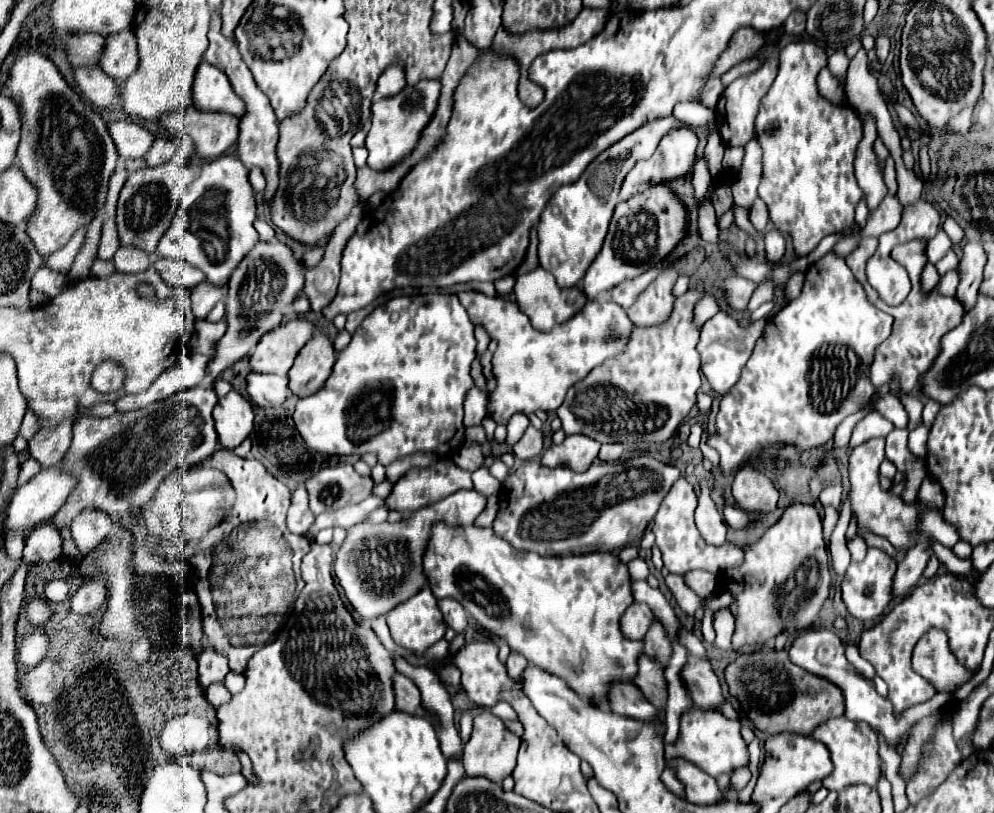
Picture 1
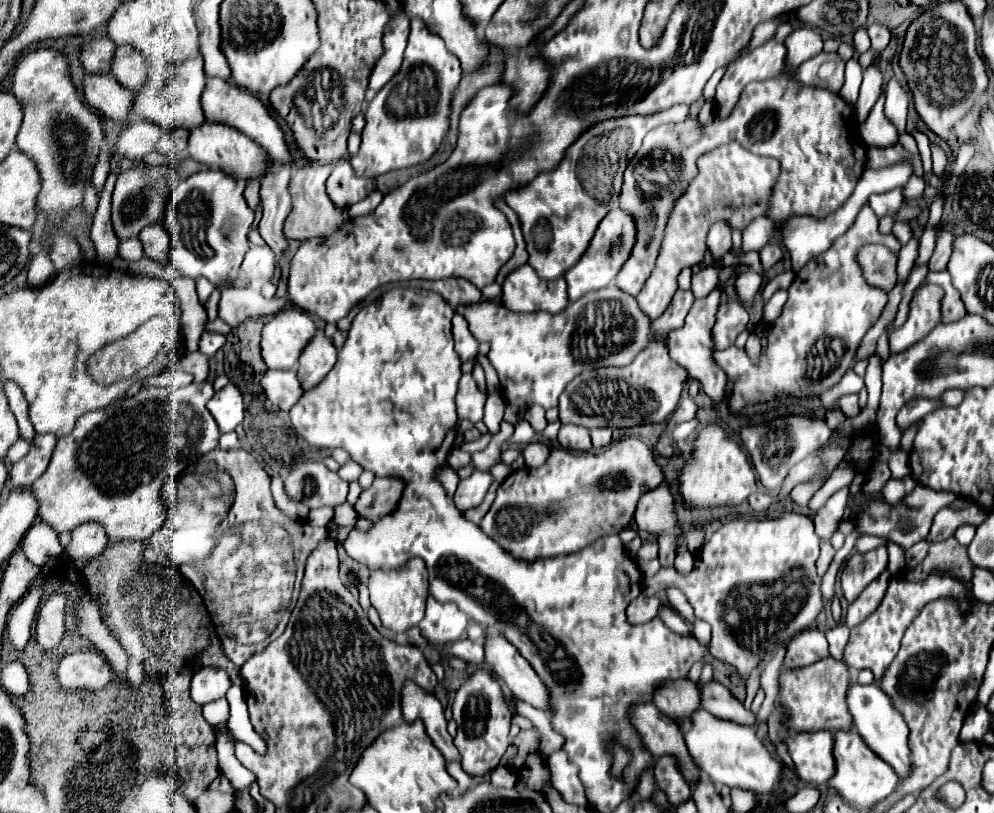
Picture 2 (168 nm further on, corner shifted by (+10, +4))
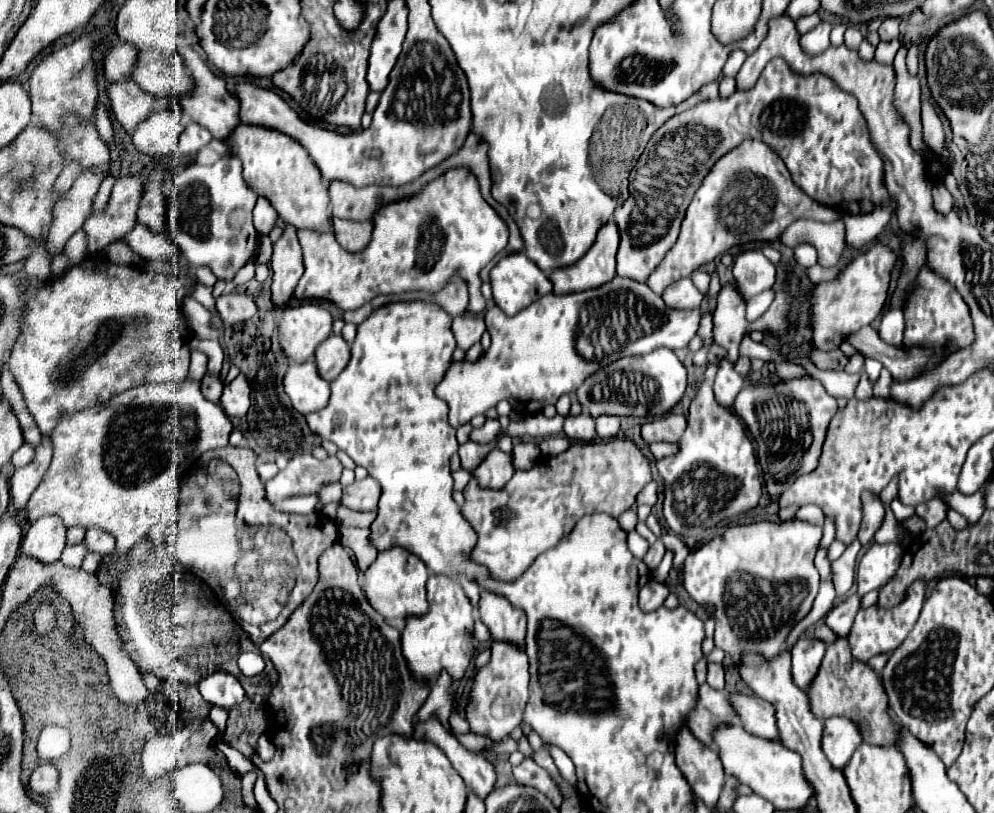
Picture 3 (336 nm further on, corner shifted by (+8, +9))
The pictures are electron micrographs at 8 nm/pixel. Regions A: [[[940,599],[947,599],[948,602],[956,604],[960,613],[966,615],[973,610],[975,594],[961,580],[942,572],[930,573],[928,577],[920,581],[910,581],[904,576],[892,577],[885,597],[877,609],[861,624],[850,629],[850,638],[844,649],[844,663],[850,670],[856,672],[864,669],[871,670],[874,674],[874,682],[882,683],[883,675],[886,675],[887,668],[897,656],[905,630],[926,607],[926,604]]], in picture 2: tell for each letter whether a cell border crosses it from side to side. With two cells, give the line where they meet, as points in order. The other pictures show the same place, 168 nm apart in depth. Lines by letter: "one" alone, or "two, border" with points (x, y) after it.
A: one

